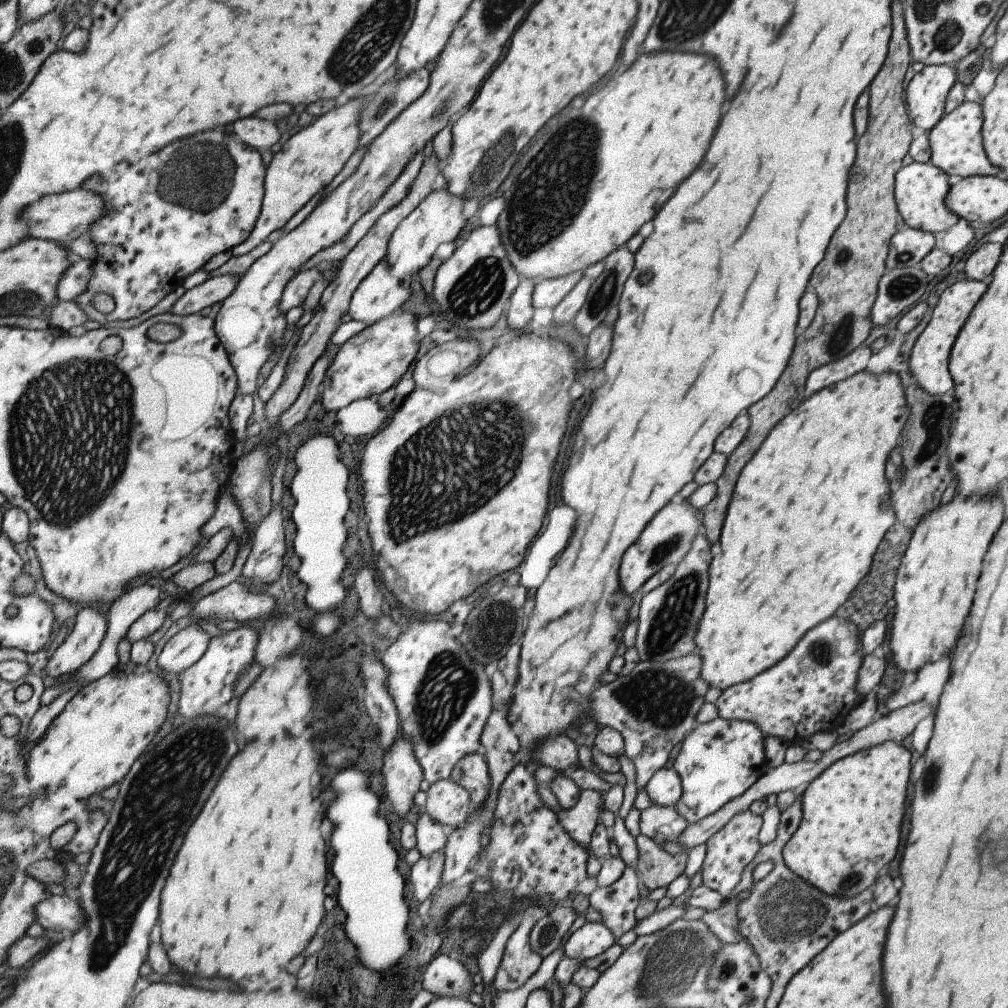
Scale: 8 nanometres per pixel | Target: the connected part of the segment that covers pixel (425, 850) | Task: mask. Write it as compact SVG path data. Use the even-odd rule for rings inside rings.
M425 811L417 815L414 824L414 831L416 834L416 848L420 856L427 856L429 853L441 851L446 838L441 833L440 822L431 818Z

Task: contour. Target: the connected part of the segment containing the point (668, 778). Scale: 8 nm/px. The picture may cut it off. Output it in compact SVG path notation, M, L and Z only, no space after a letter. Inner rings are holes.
M660 767L645 783L645 792L651 803L662 807L673 807L682 793L682 786L676 772Z

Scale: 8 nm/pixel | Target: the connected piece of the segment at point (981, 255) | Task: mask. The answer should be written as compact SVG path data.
M980 242L979 247L967 256L961 269L961 276L974 281L983 280L995 268L999 256L1001 256L1001 244Z

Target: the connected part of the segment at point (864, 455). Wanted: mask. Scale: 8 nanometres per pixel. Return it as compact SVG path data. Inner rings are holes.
M867 371L856 372L853 376L840 380L831 387L822 388L800 401L767 433L765 440L749 462L740 470L720 528L718 541L721 550L716 556L712 556L708 566L705 612L699 619L694 636L695 653L700 654L700 677L709 687L725 690L731 685L752 679L759 672L778 663L803 634L819 624L821 620L829 618L847 600L847 596L857 586L857 582L867 574L877 544L881 542L885 530L894 523L893 510L889 502L889 484L883 476L883 466L887 454L893 450L897 442L897 436L908 414L909 407L904 398L904 388L896 372L883 371L877 374Z

